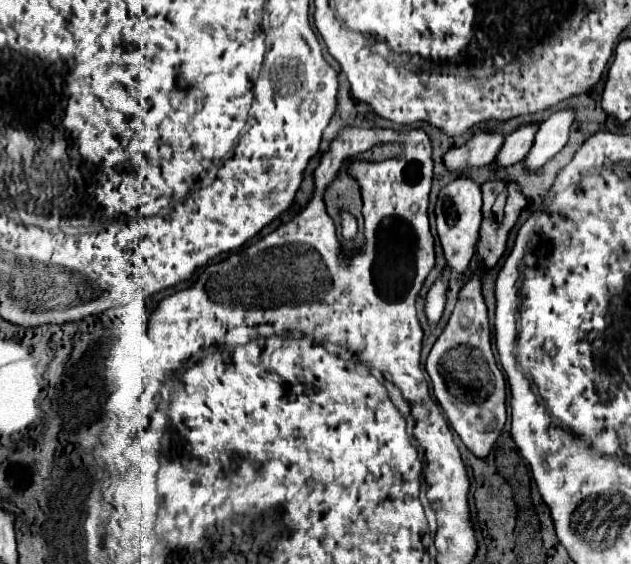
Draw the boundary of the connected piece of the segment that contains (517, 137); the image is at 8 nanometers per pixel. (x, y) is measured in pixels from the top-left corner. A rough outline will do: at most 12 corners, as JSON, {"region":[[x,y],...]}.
{"region":[[522,126],[504,140],[494,164],[508,168],[526,158],[538,126]]}

